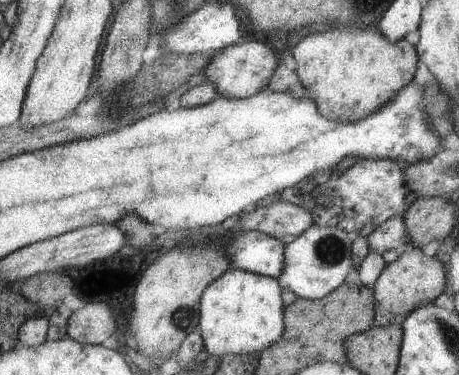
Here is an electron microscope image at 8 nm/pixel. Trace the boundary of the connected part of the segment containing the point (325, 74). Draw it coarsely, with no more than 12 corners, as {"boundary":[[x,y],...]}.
{"boundary":[[379,28],[293,48],[320,113],[370,117],[413,83],[420,54]]}

